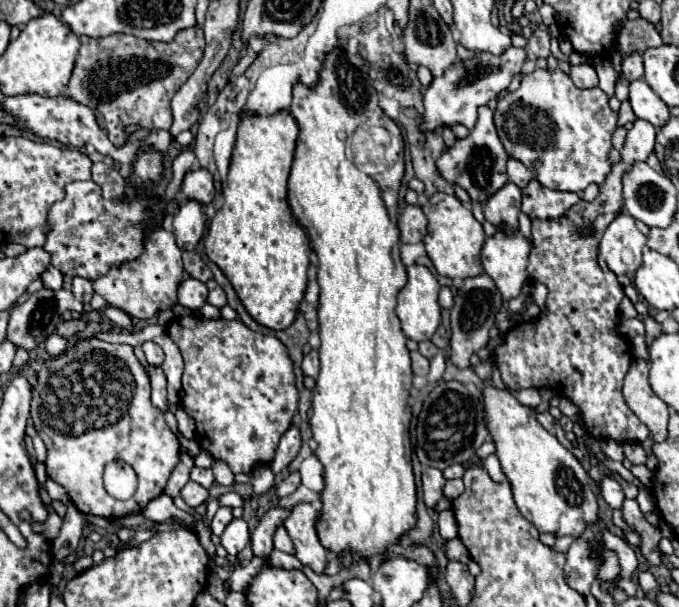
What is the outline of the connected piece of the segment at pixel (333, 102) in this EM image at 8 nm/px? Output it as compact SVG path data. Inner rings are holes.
M342 44L340 48L332 48L322 64L320 70L320 78L314 86L306 86L306 84L294 84L294 98L292 98L292 106L290 106L290 114L294 116L294 120L298 122L300 134L298 134L298 142L296 142L296 154L294 154L294 164L292 164L292 172L288 178L288 204L292 208L292 214L296 218L296 222L306 230L312 248L318 256L318 284L320 284L320 304L318 304L318 320L320 320L320 374L316 378L316 388L314 392L314 400L312 400L312 418L310 418L310 428L312 428L312 436L318 442L316 448L316 458L322 462L324 466L324 490L320 492L320 500L322 500L322 508L316 520L316 534L320 538L320 544L334 552L334 554L352 554L354 562L358 560L366 560L370 562L374 556L386 556L390 552L390 546L394 546L406 532L410 532L416 526L416 482L414 482L414 472L412 472L412 444L410 444L410 418L412 418L412 410L408 404L410 398L410 388L412 388L412 368L410 368L410 350L406 348L406 336L400 328L400 320L396 316L396 296L398 292L404 288L406 284L406 266L400 260L400 230L398 226L390 220L386 204L382 200L382 192L378 182L372 176L380 176L388 170L392 170L398 160L404 160L404 142L401 135L400 128L394 120L388 118L382 108L380 108L380 92L374 88L374 76L370 70L370 64L358 54L358 52L348 52L348 46ZM353 132L349 137L349 143L352 145L355 153L354 163L361 168L358 170L344 154L344 140L345 134Z

